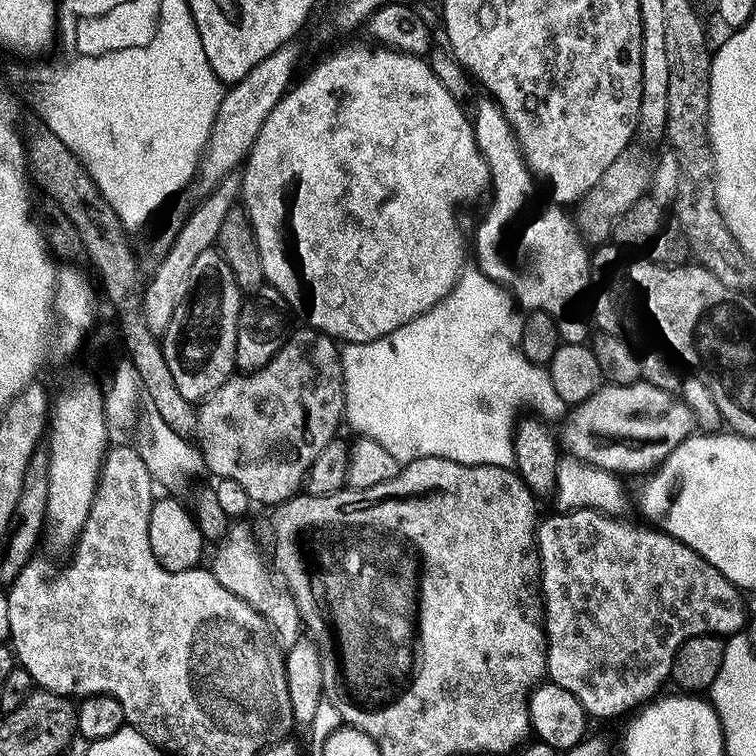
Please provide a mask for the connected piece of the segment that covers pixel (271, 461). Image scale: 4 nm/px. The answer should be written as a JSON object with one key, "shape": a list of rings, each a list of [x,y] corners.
{"shape":[[[305,328],[293,333],[285,341],[283,347],[280,348],[278,354],[266,364],[266,366],[259,368],[259,370],[252,373],[234,374],[219,388],[218,391],[208,396],[205,401],[199,405],[198,418],[196,424],[198,426],[198,447],[204,457],[205,469],[212,476],[224,479],[234,480],[242,486],[246,492],[249,501],[260,504],[272,504],[271,506],[278,506],[284,503],[287,499],[291,499],[301,487],[302,481],[305,479],[307,471],[310,469],[314,459],[322,453],[328,443],[337,439],[338,431],[342,428],[342,421],[344,420],[344,371],[340,365],[341,349],[338,347],[337,341],[331,336],[324,333],[319,333],[315,330]]]}

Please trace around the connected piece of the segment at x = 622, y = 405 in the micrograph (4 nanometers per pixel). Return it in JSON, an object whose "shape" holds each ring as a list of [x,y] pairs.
{"shape":[[[643,382],[601,386],[571,409],[563,424],[564,440],[562,436],[562,444],[563,447],[564,444],[568,447],[567,455],[582,460],[585,464],[592,464],[595,468],[604,468],[613,474],[651,473],[659,468],[660,463],[694,432],[694,419],[691,409],[688,408],[688,403],[677,393],[667,392],[658,386],[650,386]]]}

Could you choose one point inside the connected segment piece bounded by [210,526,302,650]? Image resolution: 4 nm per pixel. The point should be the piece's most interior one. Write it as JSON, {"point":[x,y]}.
{"point":[236,563]}

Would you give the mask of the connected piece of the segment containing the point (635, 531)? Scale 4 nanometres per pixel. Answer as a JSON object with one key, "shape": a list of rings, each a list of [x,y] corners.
{"shape":[[[593,508],[556,510],[553,513],[553,516],[548,516],[545,520],[543,517],[536,526],[536,550],[540,554],[540,595],[544,602],[544,636],[548,640],[546,676],[549,681],[570,691],[589,717],[620,716],[623,712],[631,713],[651,701],[661,691],[659,688],[664,683],[669,683],[676,651],[690,637],[716,635],[727,638],[737,635],[747,625],[748,610],[744,608],[741,589],[729,582],[708,560],[703,560],[682,541],[674,539],[666,532],[651,530],[649,527],[642,528],[638,524],[627,524],[627,519],[595,512]]]}

